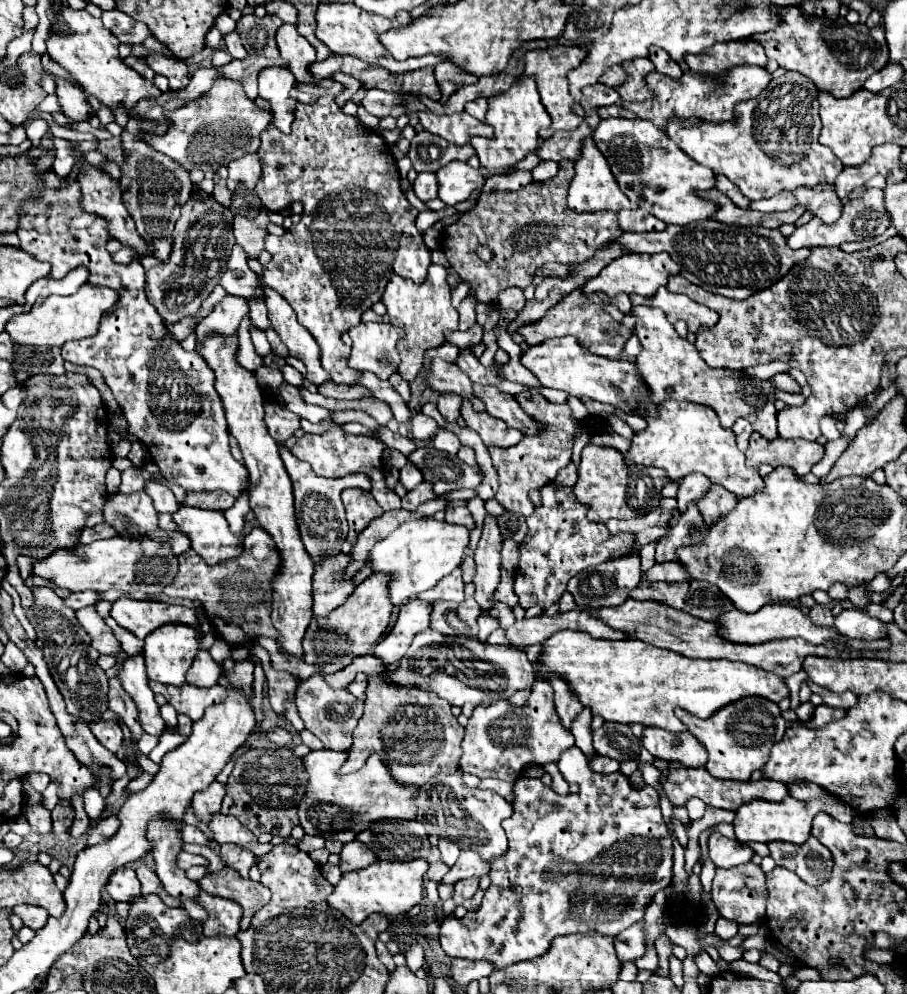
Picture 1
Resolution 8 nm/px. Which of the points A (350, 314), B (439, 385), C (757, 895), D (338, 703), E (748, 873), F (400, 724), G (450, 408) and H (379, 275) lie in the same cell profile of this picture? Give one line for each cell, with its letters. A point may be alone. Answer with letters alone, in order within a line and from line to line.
A H
B
C E
D
F
G

